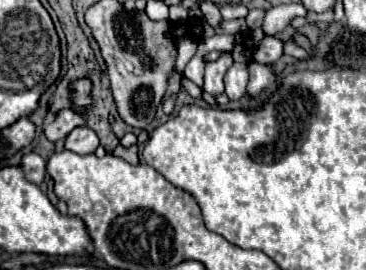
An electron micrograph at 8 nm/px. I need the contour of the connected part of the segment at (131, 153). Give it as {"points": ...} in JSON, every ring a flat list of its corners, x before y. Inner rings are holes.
{"points":[[117,146,113,154,119,156,119,158,123,158,123,160,127,160,127,162,131,162,131,164,137,164,137,162,139,162,139,160,137,160,137,146,131,146,131,148]]}

